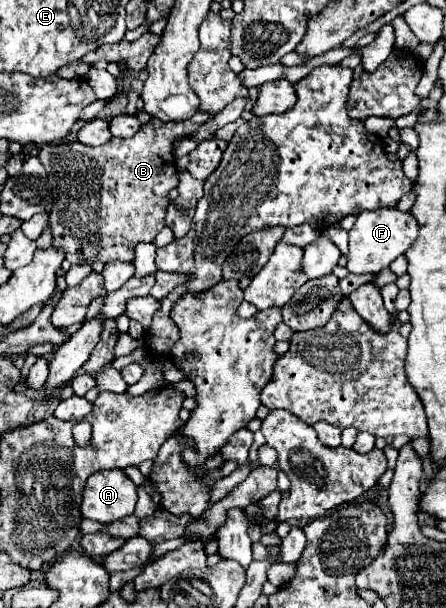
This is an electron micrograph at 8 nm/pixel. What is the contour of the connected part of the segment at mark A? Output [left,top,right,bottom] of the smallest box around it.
[81,470,137,524]

